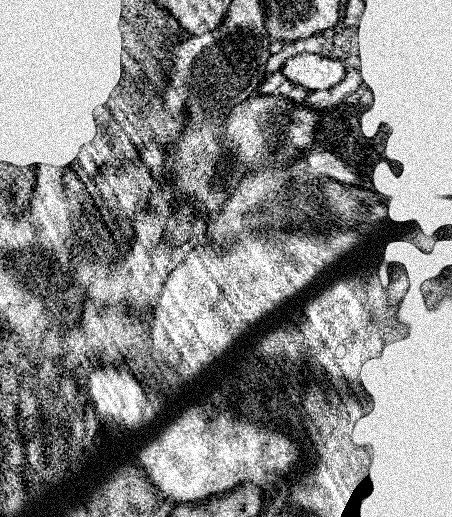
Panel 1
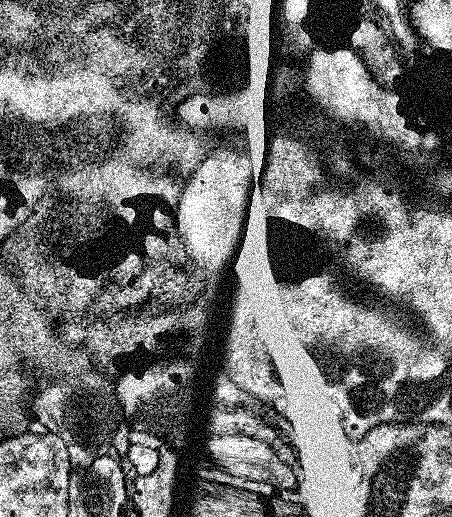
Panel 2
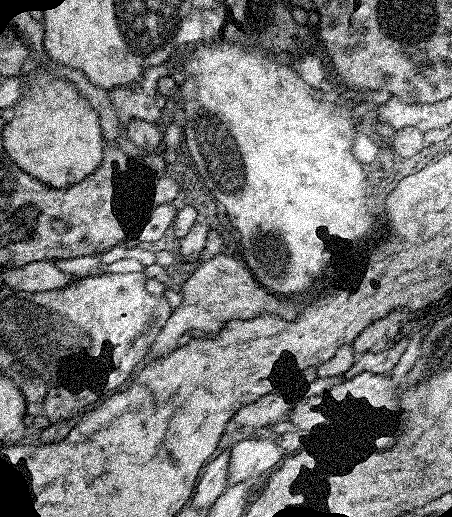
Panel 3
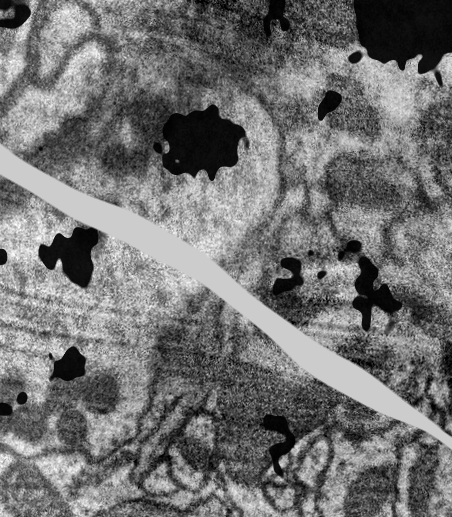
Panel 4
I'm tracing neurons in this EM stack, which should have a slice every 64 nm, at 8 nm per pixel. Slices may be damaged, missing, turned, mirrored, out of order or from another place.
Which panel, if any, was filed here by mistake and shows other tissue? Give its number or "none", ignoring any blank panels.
3

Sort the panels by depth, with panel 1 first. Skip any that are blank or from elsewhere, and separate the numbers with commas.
1, 2, 4

